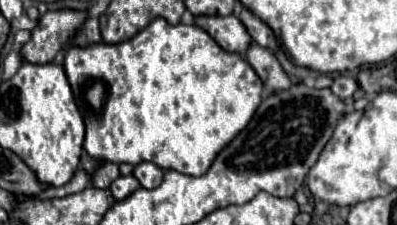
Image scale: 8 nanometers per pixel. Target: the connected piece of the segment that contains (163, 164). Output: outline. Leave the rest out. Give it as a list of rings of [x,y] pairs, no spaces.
[[[161,17],[153,19],[135,37],[115,45],[101,41],[87,47],[65,47],[63,69],[85,119],[87,133],[83,149],[89,157],[117,165],[151,161],[161,169],[173,169],[185,175],[203,175],[211,167],[217,153],[247,127],[263,93],[261,79],[241,55],[223,51],[197,25],[169,25]]]

